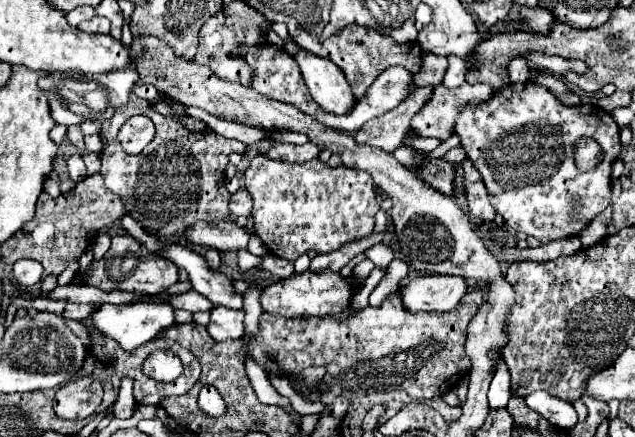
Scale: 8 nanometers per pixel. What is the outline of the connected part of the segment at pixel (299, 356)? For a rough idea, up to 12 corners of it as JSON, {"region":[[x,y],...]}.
{"region":[[401,295],[357,315],[263,313],[251,357],[271,375],[333,373],[323,415],[403,389],[433,399],[463,379],[485,303],[409,315]]}

